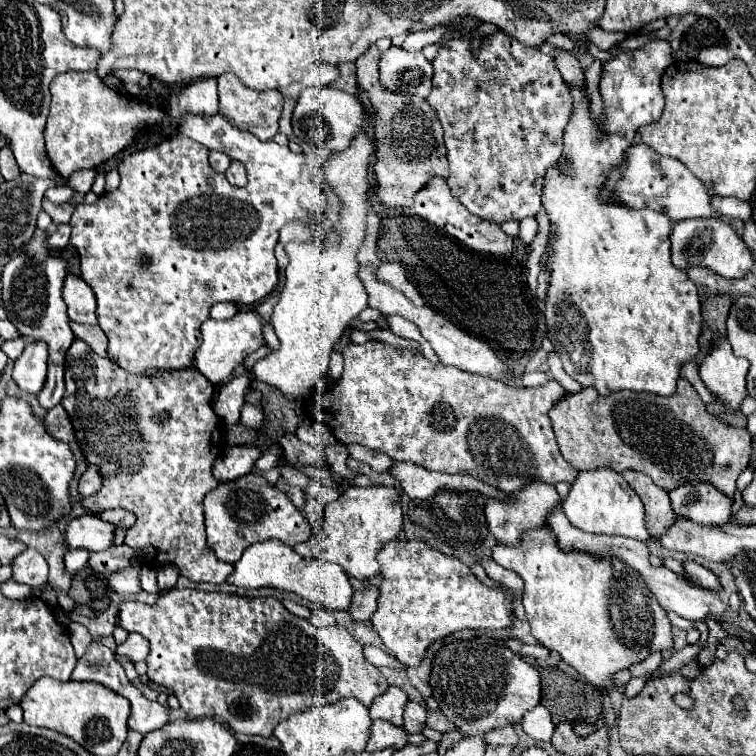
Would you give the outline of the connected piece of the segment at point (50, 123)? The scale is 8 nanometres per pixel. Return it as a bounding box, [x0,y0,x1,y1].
[45,71,163,179]

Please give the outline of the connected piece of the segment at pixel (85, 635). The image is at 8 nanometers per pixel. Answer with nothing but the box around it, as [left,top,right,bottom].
[67,622,92,659]

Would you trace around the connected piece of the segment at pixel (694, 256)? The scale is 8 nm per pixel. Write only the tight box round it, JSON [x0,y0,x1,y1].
[671,219,755,279]

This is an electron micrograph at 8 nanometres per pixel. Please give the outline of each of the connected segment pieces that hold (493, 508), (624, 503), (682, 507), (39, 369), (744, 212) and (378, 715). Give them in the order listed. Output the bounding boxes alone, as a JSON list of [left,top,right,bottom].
[[484,481,561,545],[563,469,649,541],[669,483,733,525],[13,341,47,393],[711,195,752,221],[371,687,407,727]]

